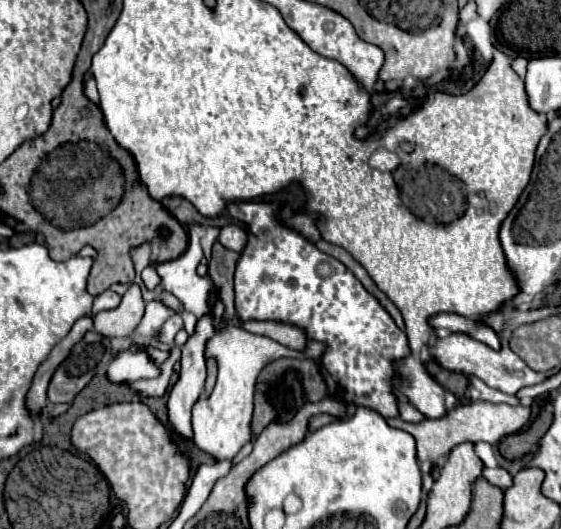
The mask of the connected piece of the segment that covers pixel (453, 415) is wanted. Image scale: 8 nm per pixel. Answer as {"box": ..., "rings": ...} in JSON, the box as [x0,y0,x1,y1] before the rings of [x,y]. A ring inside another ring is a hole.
{"box":[388,400,532,462],"rings":[[[478,400],[478,402],[470,402],[470,404],[462,404],[462,406],[452,408],[448,412],[448,416],[444,416],[440,420],[422,420],[420,424],[408,424],[408,422],[404,422],[400,418],[392,418],[392,420],[388,420],[388,424],[394,426],[394,428],[406,430],[408,434],[412,434],[416,438],[418,460],[420,462],[424,462],[424,460],[436,462],[438,458],[448,456],[450,450],[456,444],[478,442],[478,440],[484,440],[488,444],[496,444],[504,436],[516,434],[528,422],[530,412],[532,412],[532,408],[530,406],[522,406],[522,404],[508,406],[508,404],[492,404],[492,402]]]}

